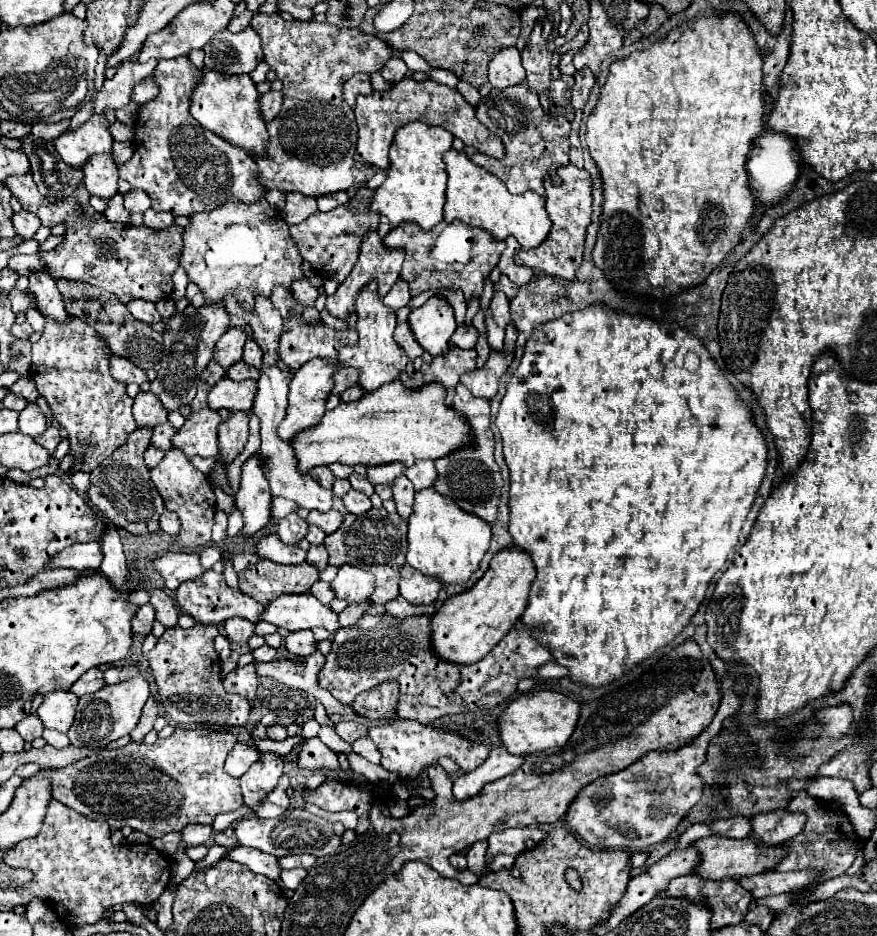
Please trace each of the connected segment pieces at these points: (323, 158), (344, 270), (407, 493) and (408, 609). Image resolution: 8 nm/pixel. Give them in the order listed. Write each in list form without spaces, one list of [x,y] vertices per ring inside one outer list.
[[[258,13],[250,25],[262,37],[264,63],[276,71],[286,95],[282,111],[268,123],[268,157],[256,159],[262,185],[284,193],[298,191],[320,197],[368,181],[374,169],[356,165],[352,159],[358,127],[354,111],[342,99],[342,85],[356,73],[380,71],[394,51],[382,39],[358,29],[340,29],[318,21],[284,21],[278,13]]]
[[[362,188],[346,205],[340,205],[332,211],[316,211],[302,223],[290,225],[290,235],[302,259],[308,261],[312,265],[312,271],[316,271],[322,279],[336,279],[338,283],[342,283],[350,275],[358,259],[362,237],[368,231],[378,229],[378,217],[369,210],[373,195],[374,191],[372,193],[369,188]]]
[[[400,475],[392,487],[394,491],[394,503],[396,503],[396,511],[398,515],[408,521],[408,517],[412,515],[412,507],[414,507],[414,487],[410,483],[410,479],[406,475]]]
[[[396,597],[390,603],[386,603],[386,615],[396,617],[396,619],[406,619],[406,617],[414,617],[414,615],[432,615],[436,609],[434,605],[426,605],[426,607],[414,607],[410,603],[406,603],[406,599]]]

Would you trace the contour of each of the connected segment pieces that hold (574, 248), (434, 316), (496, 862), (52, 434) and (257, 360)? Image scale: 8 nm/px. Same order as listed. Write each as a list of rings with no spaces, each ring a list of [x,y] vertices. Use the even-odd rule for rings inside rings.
[[[574,165],[560,167],[556,175],[562,179],[562,185],[552,185],[552,181],[546,177],[544,179],[544,189],[546,189],[546,211],[548,217],[552,219],[552,229],[548,239],[536,247],[534,251],[520,249],[516,253],[518,263],[532,267],[532,269],[542,269],[542,273],[556,277],[556,279],[574,279],[576,269],[582,263],[582,251],[584,251],[584,239],[586,239],[586,229],[590,225],[590,213],[592,213],[592,181],[586,169],[576,169]]]
[[[430,297],[422,307],[412,309],[408,325],[424,351],[432,357],[444,355],[450,349],[450,337],[456,331],[452,307],[438,297]]]
[[[498,853],[498,855],[494,855],[492,861],[488,863],[488,869],[500,871],[500,869],[512,869],[512,865],[514,865],[514,857],[504,855],[504,853]]]
[[[48,427],[44,435],[36,437],[36,443],[38,443],[38,445],[42,445],[42,447],[46,447],[50,453],[54,453],[56,445],[60,443],[60,435],[58,435],[58,429],[56,429],[56,427]]]
[[[252,339],[244,343],[244,361],[254,367],[262,367],[262,349]]]

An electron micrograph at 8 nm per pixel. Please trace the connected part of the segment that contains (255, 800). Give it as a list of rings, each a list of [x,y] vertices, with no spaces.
[[[264,753],[260,759],[240,777],[244,803],[248,807],[258,807],[262,799],[276,787],[282,777],[282,757],[278,753]]]

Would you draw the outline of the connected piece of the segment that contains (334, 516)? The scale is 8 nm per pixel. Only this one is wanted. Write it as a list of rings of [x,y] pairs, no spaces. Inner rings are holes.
[[[332,509],[332,511],[328,511],[328,513],[310,511],[310,515],[306,517],[306,523],[308,523],[308,525],[316,525],[316,527],[320,527],[326,535],[334,533],[334,531],[342,525],[342,521],[344,521],[344,515],[338,513],[336,509]]]

